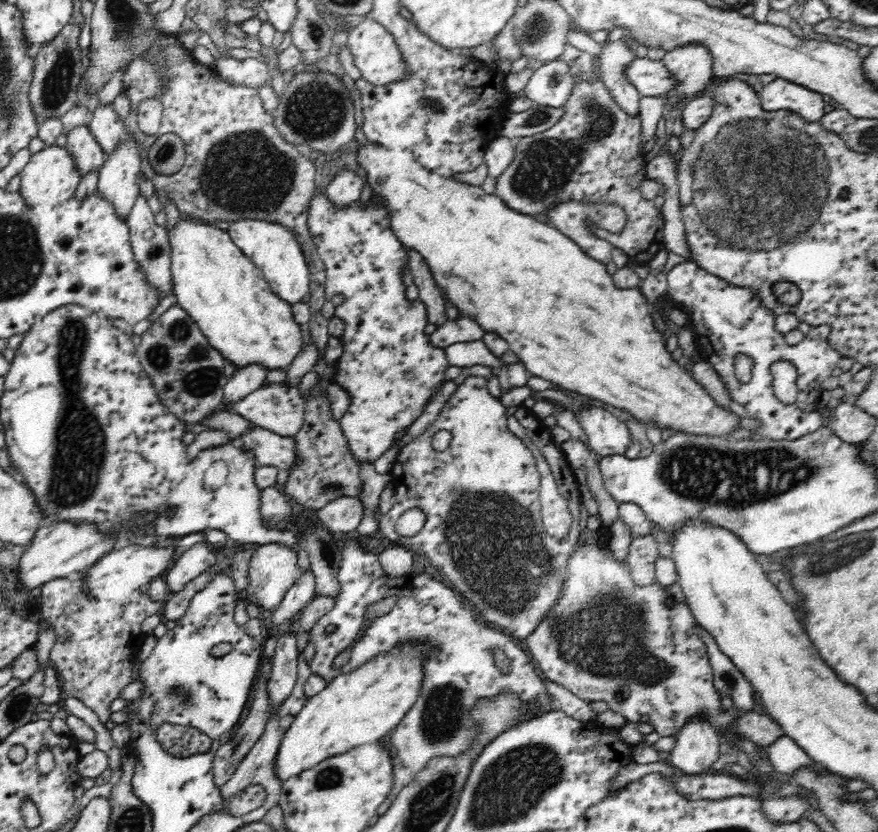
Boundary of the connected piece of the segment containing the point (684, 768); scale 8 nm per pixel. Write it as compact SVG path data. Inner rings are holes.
M694 720L678 733L675 744L665 759L676 770L688 775L712 773L710 767L718 760L718 735L707 722Z

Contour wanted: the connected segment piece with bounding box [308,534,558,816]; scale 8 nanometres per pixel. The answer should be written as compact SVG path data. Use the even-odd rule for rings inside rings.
M345 534L344 536L339 535L336 540L336 545L338 545L339 550L339 566L337 570L337 577L338 581L340 582L340 596L336 599L334 609L331 612L328 612L325 616L322 616L319 619L319 622L316 622L316 625L308 632L308 642L313 642L316 650L316 654L314 654L314 660L312 660L312 663L309 666L311 674L322 677L322 679L324 679L324 683L328 684L329 682L332 682L332 679L336 678L337 676L354 672L356 669L359 669L362 666L366 666L370 660L374 660L374 658L378 658L378 656L390 654L390 652L392 652L396 646L406 646L406 644L413 644L413 646L421 646L421 648L423 648L423 658L421 659L421 664L423 664L422 684L420 684L420 688L418 688L418 698L416 698L416 702L410 706L410 710L406 712L406 716L402 718L402 721L390 732L390 734L387 735L386 738L384 738L384 745L386 745L386 749L388 749L388 753L390 753L390 765L392 765L392 788L390 788L390 792L388 793L388 796L386 796L386 800L384 800L384 802L382 802L382 804L377 808L377 815L382 816L382 814L388 810L390 803L394 802L396 794L398 794L398 792L400 792L406 785L410 784L410 782L414 780L414 777L422 769L425 769L426 765L428 765L430 761L433 761L438 757L457 757L458 755L463 755L464 753L469 753L471 751L471 748L477 743L477 736L482 732L482 725L480 725L480 723L474 719L473 708L482 699L491 699L492 697L496 697L498 695L514 693L514 697L520 701L520 707L524 707L524 710L520 712L521 714L515 719L515 724L511 728L517 727L519 724L524 724L524 722L530 722L540 716L543 716L544 714L548 714L547 712L557 708L558 704L555 698L550 695L550 693L548 693L544 683L544 677L535 667L532 659L525 651L525 648L510 635L505 634L502 631L498 631L493 627L489 627L486 623L478 620L475 612L466 606L463 597L460 594L454 592L448 584L445 584L444 582L438 582L438 580L429 575L426 576L426 584L424 584L424 582L420 582L420 578L418 578L417 575L416 578L414 578L414 575L411 573L401 577L393 577L386 574L386 572L384 572L380 566L378 555L366 552L363 547L357 543L356 539L350 537L350 534ZM393 596L398 597L399 605L395 606L387 614L378 616L377 620L373 619L369 624L369 627L365 629L365 617L367 616L366 610L369 608L369 606ZM329 624L336 625L336 629L333 633L327 634L325 632L325 627ZM349 648L350 660L348 660L348 664L339 668L332 668L332 663L334 662L335 658L340 653L344 653ZM432 649L438 649L438 654L432 654ZM497 649L502 652L506 658L508 658L508 672L504 672L504 670L500 670L500 666L496 666L496 656L494 655Z

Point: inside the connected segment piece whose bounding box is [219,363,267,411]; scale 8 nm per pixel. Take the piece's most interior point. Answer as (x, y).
(250, 378)

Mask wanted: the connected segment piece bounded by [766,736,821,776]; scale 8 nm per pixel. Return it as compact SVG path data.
M782 736L776 742L766 747L769 761L780 775L794 776L802 769L810 769L814 773L821 773L820 766L789 737Z

